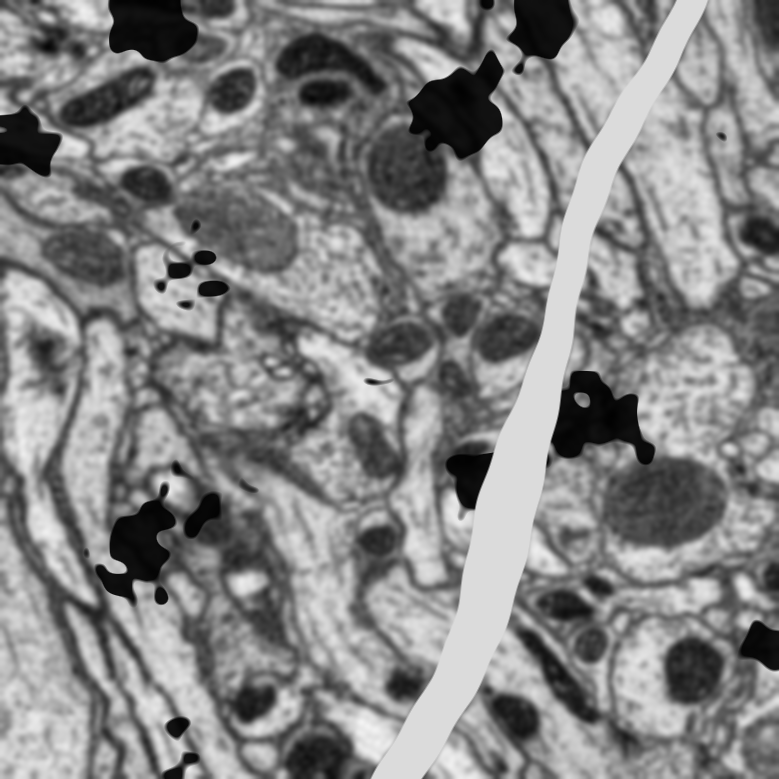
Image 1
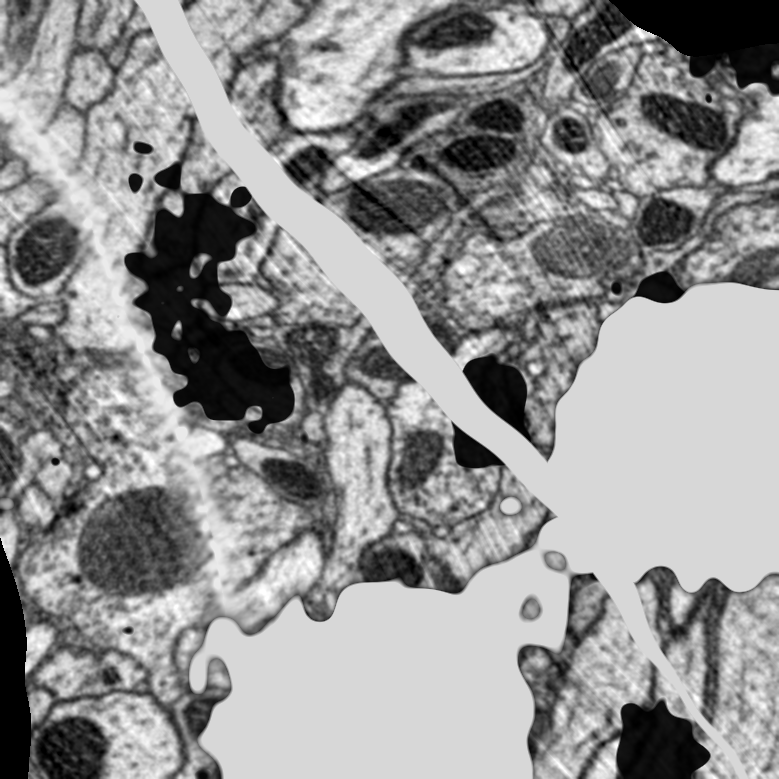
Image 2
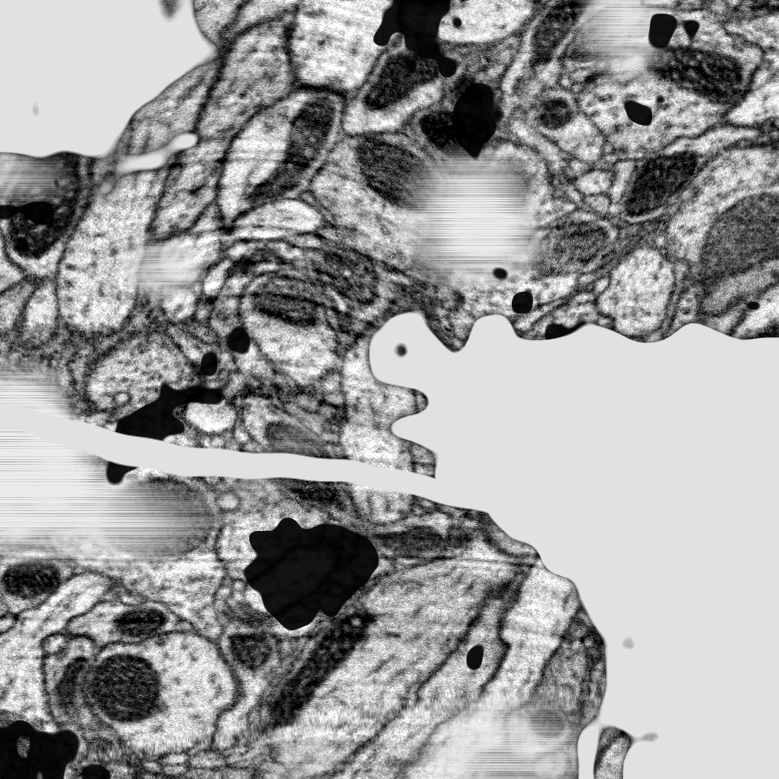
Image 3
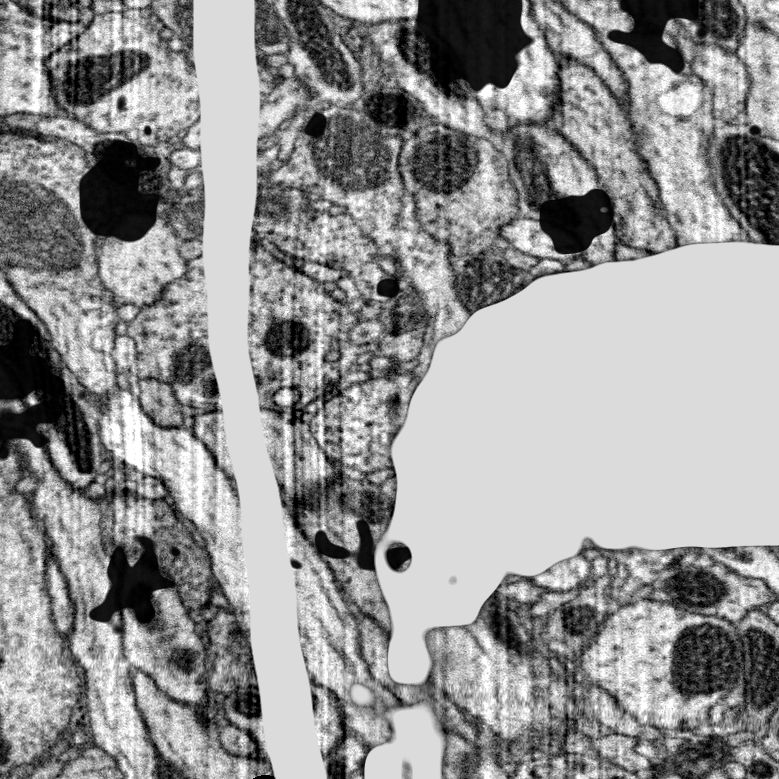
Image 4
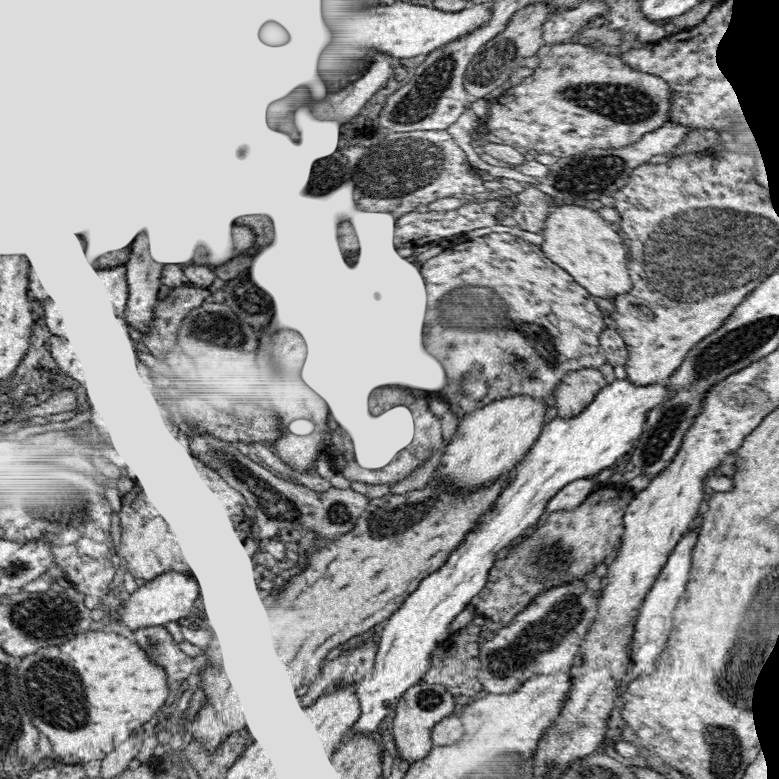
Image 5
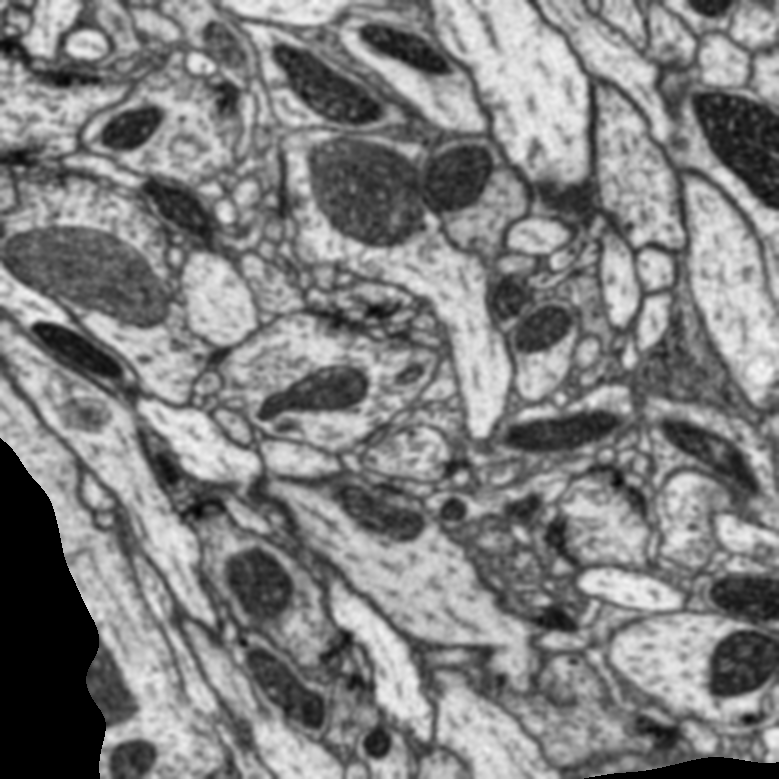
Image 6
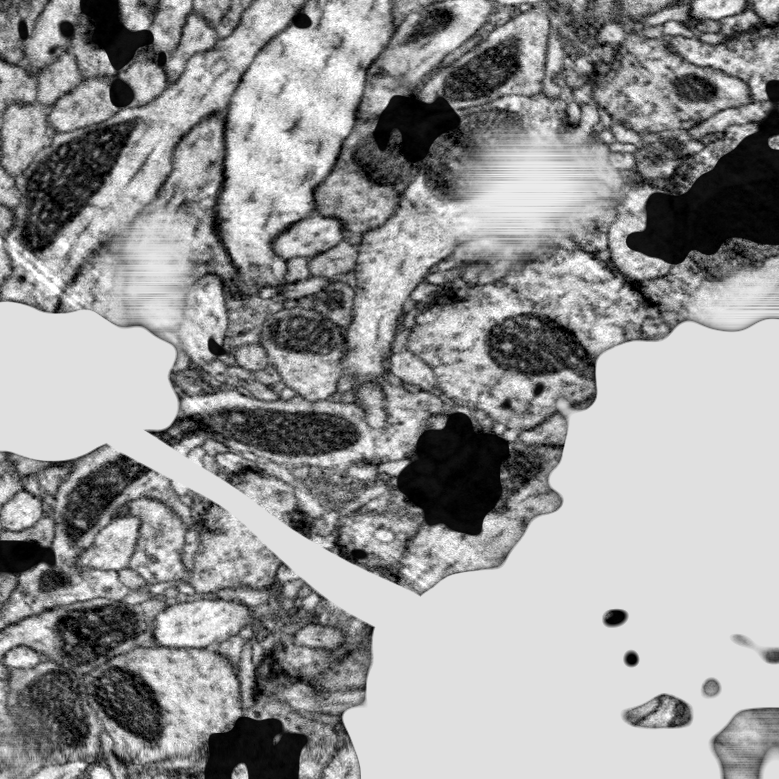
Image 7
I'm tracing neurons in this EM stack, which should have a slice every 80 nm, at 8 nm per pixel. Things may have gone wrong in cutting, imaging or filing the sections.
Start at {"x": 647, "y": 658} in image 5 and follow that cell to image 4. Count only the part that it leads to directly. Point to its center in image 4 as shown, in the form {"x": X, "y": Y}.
{"x": 61, "y": 607}

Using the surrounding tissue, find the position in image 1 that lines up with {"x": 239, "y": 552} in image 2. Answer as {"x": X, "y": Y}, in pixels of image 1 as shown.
{"x": 569, "y": 531}

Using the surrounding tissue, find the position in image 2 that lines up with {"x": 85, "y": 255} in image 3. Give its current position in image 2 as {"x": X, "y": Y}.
{"x": 90, "y": 293}

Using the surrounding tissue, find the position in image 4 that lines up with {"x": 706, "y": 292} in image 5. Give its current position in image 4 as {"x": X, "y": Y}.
{"x": 28, "y": 263}

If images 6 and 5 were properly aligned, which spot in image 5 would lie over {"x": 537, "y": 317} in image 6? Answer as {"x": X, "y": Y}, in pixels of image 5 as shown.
{"x": 230, "y": 319}

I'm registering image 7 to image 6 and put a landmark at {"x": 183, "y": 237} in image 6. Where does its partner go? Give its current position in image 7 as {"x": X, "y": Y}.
{"x": 658, "y": 183}

